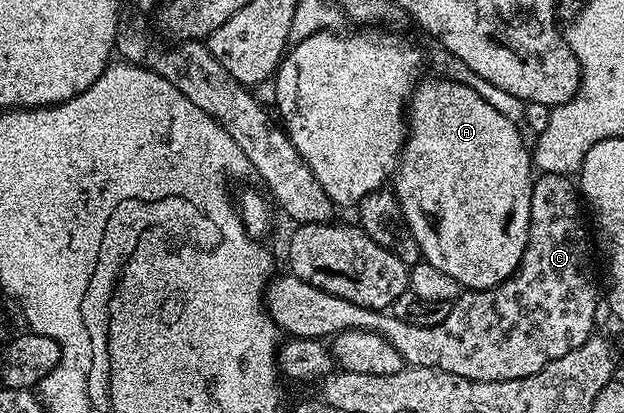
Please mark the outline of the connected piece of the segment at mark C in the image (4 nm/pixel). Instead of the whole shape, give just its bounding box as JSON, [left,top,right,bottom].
[262,174,596,381]

